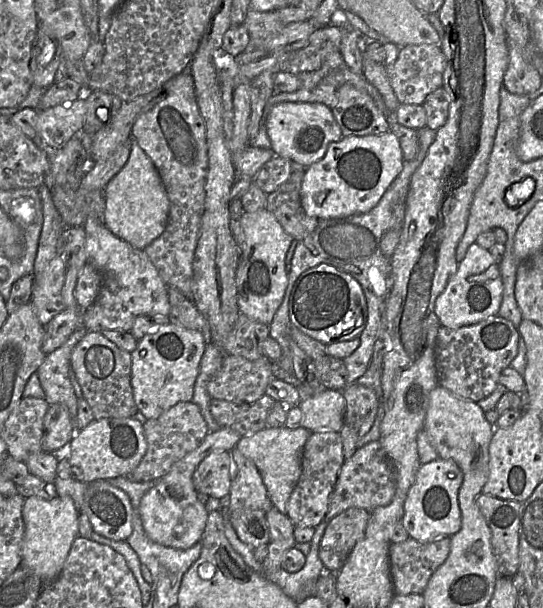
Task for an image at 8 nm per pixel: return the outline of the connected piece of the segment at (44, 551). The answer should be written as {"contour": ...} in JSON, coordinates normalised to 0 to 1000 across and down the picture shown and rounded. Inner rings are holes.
{"contour":[[[53,817],[44,824],[41,850],[44,882],[39,928],[61,939],[83,964],[109,947],[134,890],[147,883],[136,826],[131,819],[105,817],[94,824],[83,824],[70,817]]]}

